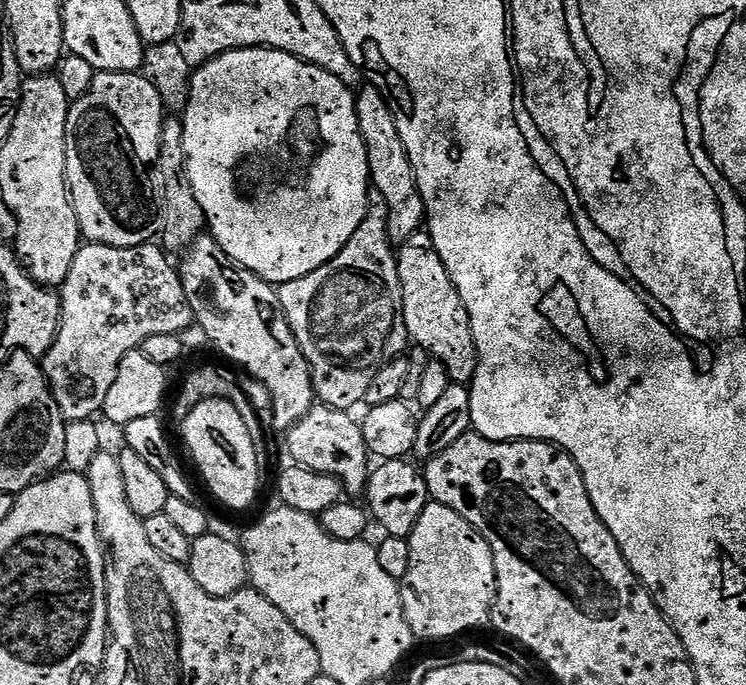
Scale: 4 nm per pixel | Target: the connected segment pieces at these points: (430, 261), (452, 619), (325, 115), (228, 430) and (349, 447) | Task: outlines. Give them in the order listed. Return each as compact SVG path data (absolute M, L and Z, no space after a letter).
M421 230L399 245L396 265L409 341L416 344L417 349L427 352L433 360L444 360L444 351L451 344L471 345L472 327L468 311L442 258L438 258L438 250L434 250L432 235L427 230Z
M429 502L422 514L418 514L418 522L414 522L414 530L406 539L410 546L410 567L406 569L406 578L399 581L399 585L402 610L406 614L406 622L410 622L413 637L417 641L448 640L479 624L487 625L496 598L496 567L486 538L482 538L482 534L478 534L478 530L474 530L474 526L470 526L462 514L450 510L450 506Z
M235 48L232 52L215 56L213 60L201 64L193 71L188 105L182 110L182 119L186 174L190 178L194 198L198 198L198 206L202 206L207 231L235 264L250 270L260 280L279 286L286 282L294 282L298 278L306 278L306 274L314 274L314 270L326 266L326 262L333 260L344 249L346 242L354 238L354 230L362 226L368 209L370 187L366 146L358 126L353 89L334 78L334 74L277 48Z
M215 394L202 398L194 410L190 410L182 418L184 424L180 432L184 435L184 444L204 479L204 484L228 508L240 512L248 508L256 500L260 492L260 472L262 465L254 454L254 442L250 442L250 434L242 422L242 414L234 410L228 400Z
M313 406L305 416L300 419L297 424L293 424L287 429L288 436L288 452L292 455L291 463L301 468L309 468L315 472L322 474L330 474L334 478L340 480L340 487L345 493L348 492L349 497L360 498L365 495L368 478L370 475L370 453L366 446L366 438L360 429L361 421L352 417L351 411L342 408L329 408L327 406Z

